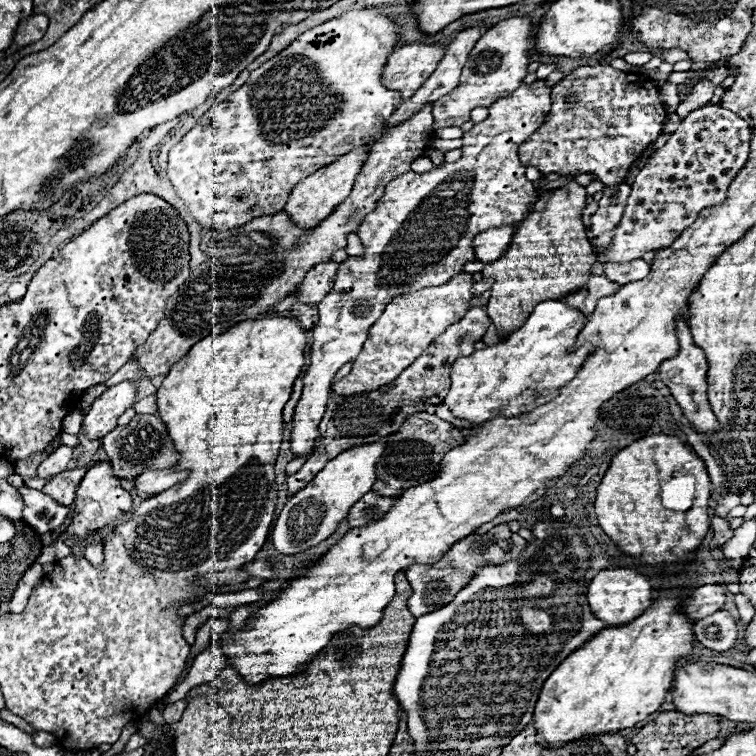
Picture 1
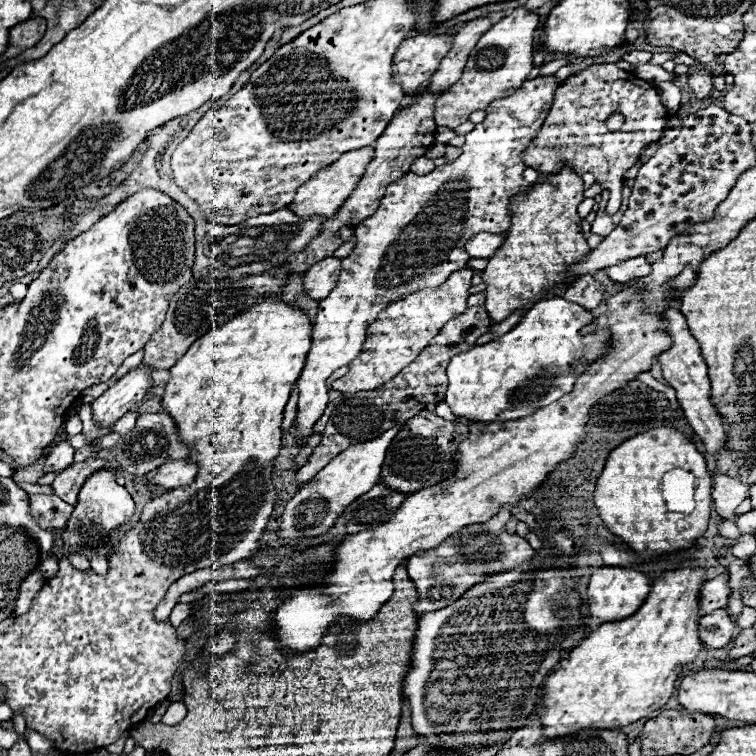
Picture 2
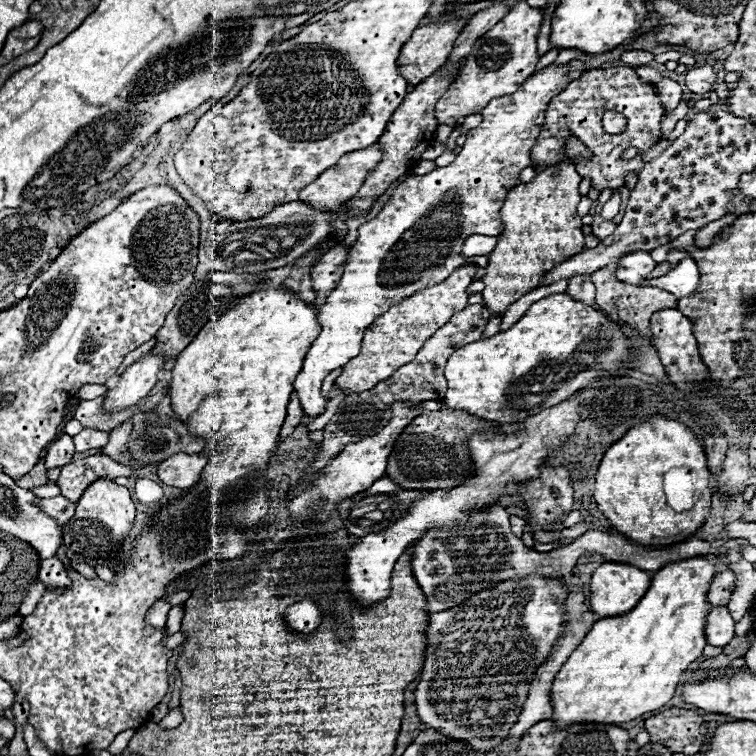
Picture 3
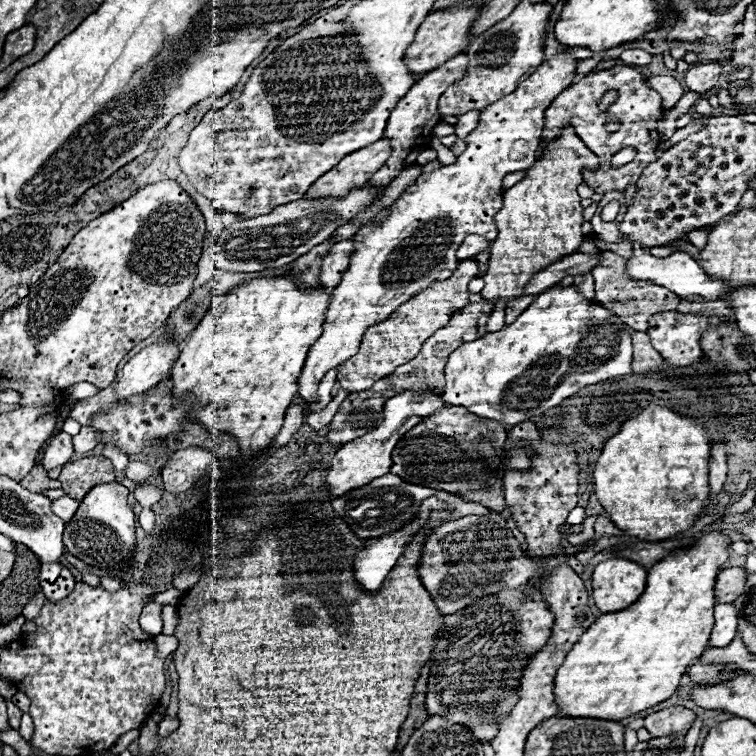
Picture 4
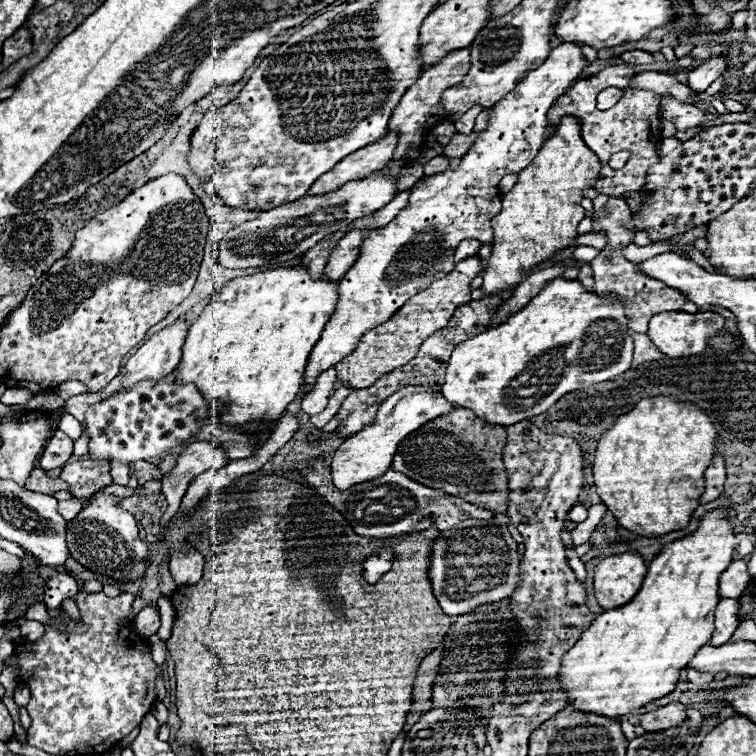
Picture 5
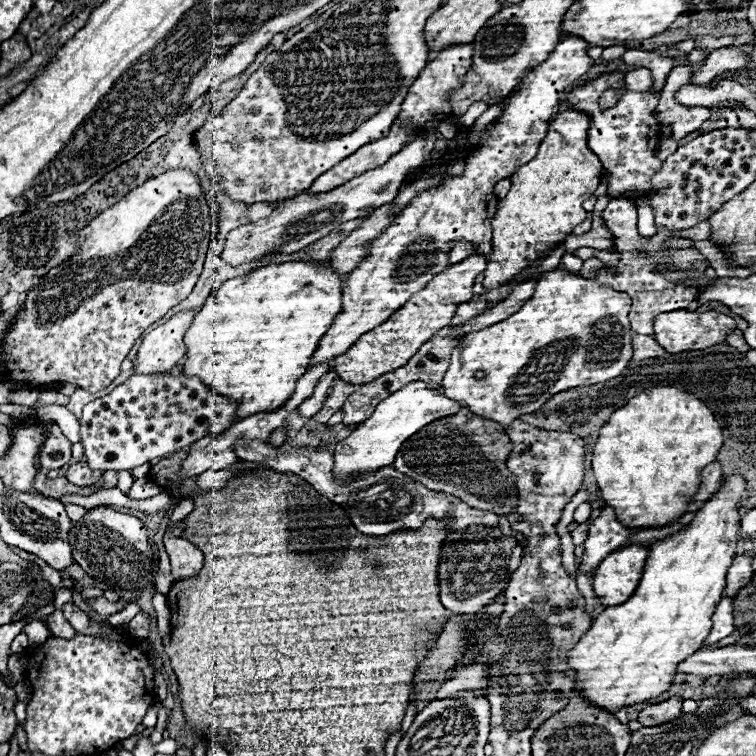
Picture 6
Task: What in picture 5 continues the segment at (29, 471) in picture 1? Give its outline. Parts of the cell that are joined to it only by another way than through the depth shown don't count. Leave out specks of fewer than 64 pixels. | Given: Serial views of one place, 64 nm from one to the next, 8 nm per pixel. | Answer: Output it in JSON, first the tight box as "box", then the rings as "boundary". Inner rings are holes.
{"box":[26,468,68,494],"boundary":[[[42,468],[32,470],[30,478],[26,480],[26,488],[32,492],[40,492],[40,494],[54,494],[58,490],[68,490],[66,482],[62,482],[60,478],[56,478],[56,480],[48,478]]]}

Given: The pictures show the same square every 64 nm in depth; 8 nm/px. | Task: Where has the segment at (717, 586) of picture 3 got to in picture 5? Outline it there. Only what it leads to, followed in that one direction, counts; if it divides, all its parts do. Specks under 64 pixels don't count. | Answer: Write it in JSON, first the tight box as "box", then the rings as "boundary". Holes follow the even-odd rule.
{"box":[718,560,752,600],"boundary":[[[736,560],[722,572],[718,596],[738,600],[742,596],[742,592],[746,590],[746,586],[750,584],[750,580],[752,580],[752,576],[746,570],[746,560]]]}

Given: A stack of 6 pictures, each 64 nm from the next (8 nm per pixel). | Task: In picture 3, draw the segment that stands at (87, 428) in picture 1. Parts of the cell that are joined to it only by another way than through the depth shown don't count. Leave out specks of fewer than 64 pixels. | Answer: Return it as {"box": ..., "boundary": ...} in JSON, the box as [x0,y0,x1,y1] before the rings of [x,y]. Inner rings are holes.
{"box":[102,354,164,412],"boundary":[[[146,354],[138,362],[130,364],[120,376],[118,386],[108,390],[102,408],[106,412],[122,412],[130,406],[136,406],[156,386],[156,374],[164,370],[164,366],[164,360],[154,354]]]}

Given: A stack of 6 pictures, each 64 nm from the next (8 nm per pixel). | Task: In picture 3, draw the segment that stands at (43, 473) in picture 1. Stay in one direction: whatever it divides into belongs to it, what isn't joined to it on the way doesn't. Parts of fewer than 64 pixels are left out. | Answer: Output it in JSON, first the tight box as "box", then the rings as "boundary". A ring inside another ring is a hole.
{"box":[46,434,74,468],"boundary":[[[64,434],[62,438],[54,440],[52,446],[48,448],[46,452],[46,468],[62,468],[66,464],[72,462],[72,456],[74,456],[74,444],[72,444],[72,438],[68,434]]]}

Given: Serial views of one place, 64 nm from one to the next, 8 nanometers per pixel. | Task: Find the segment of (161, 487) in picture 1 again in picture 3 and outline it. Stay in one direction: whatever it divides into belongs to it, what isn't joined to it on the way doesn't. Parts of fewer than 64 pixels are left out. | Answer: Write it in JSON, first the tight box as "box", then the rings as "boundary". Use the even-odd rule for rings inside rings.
{"box":[156,454,206,490],"boundary":[[[174,454],[158,464],[156,476],[160,482],[172,488],[186,490],[194,486],[206,466],[206,458],[198,454]]]}

